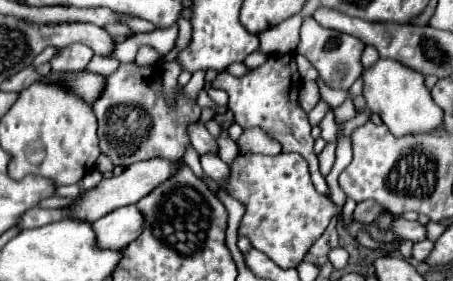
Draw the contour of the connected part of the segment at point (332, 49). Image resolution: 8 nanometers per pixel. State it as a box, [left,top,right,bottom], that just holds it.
[296,16,364,90]

